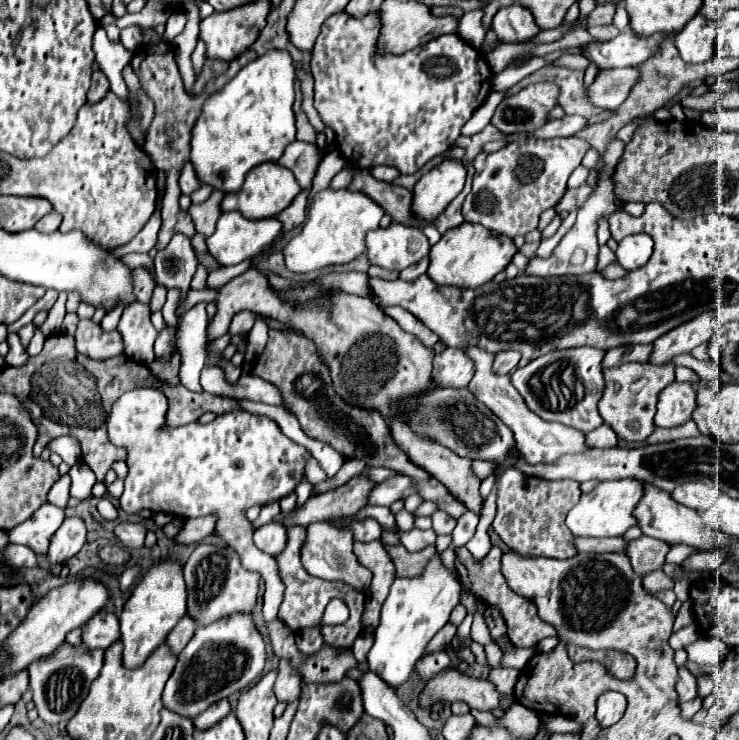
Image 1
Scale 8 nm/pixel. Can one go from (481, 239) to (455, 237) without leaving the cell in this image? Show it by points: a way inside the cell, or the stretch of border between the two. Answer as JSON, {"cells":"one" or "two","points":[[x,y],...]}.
{"cells":"one","points":[[464,242]]}

